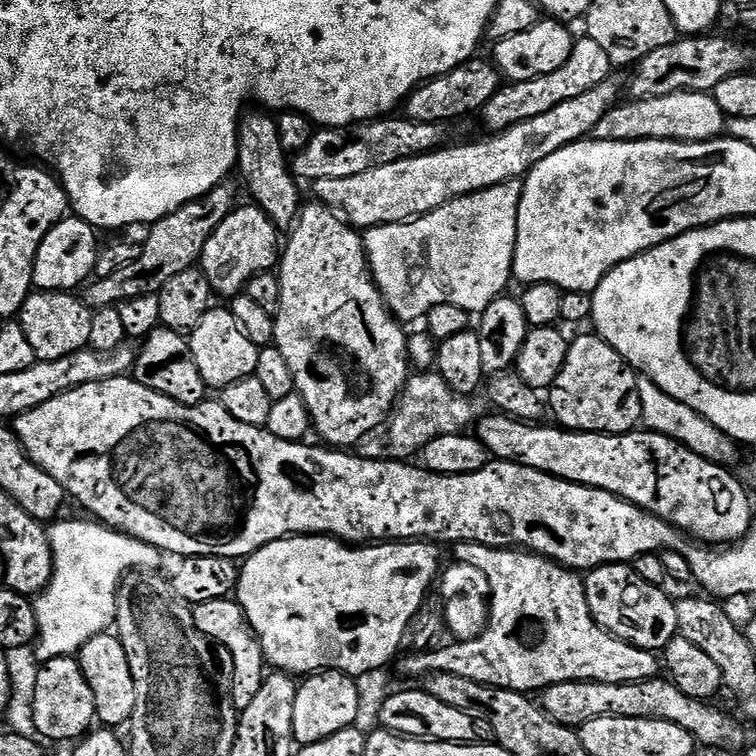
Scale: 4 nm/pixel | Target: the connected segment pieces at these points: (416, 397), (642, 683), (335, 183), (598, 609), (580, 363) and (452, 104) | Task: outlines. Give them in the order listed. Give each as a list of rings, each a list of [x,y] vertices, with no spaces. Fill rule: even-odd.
[[[435,370],[409,375],[408,381],[404,383],[404,390],[398,397],[398,407],[386,426],[364,438],[358,448],[359,455],[367,460],[411,461],[419,457],[427,444],[434,442],[434,438],[467,433],[478,420],[476,402],[473,397],[450,390],[450,386],[446,386],[440,373]]]
[[[653,678],[611,684],[610,682],[594,682],[593,680],[571,680],[558,682],[543,689],[542,707],[544,713],[551,716],[554,722],[564,724],[567,728],[579,729],[581,724],[594,718],[621,716],[622,718],[646,718],[674,722],[682,726],[696,739],[697,745],[708,748],[740,748],[744,744],[744,728],[728,712],[722,712],[715,705],[703,700],[686,698],[678,686],[674,686],[667,678]]]
[[[616,78],[603,80],[598,82],[598,86],[594,86],[594,90],[586,90],[586,94],[570,98],[546,110],[546,114],[538,114],[538,118],[530,118],[526,122],[510,126],[504,132],[489,135],[487,137],[489,140],[476,140],[473,144],[462,145],[461,148],[452,148],[453,146],[437,148],[435,152],[427,152],[424,156],[411,156],[402,162],[390,162],[386,166],[366,170],[366,174],[354,174],[354,178],[317,180],[314,184],[315,199],[325,207],[343,214],[347,223],[360,230],[376,228],[379,224],[403,224],[405,220],[415,220],[418,216],[425,216],[428,212],[438,210],[449,200],[456,200],[460,196],[469,196],[527,176],[530,169],[538,166],[538,162],[542,162],[542,158],[550,158],[554,150],[562,150],[574,142],[591,137],[594,126],[598,126],[598,122],[602,122],[605,114],[616,107],[621,99],[619,96],[620,84]]]
[[[631,563],[603,564],[591,569],[583,581],[590,614],[610,635],[656,654],[679,633],[677,601],[668,597],[661,585],[638,578]]]
[[[591,335],[580,336],[569,343],[566,362],[547,393],[547,407],[551,414],[553,412],[556,415],[555,423],[569,432],[601,432],[607,436],[624,436],[628,432],[635,432],[642,424],[642,398],[638,398],[637,369],[631,368],[622,354],[618,354],[618,350],[614,350],[614,346],[607,344],[600,335]]]
[[[473,58],[460,64],[454,70],[446,74],[436,76],[432,80],[426,80],[419,88],[413,90],[407,98],[407,119],[421,124],[422,122],[434,122],[443,124],[460,120],[471,112],[479,113],[494,98],[494,94],[502,87],[500,69],[491,59]]]

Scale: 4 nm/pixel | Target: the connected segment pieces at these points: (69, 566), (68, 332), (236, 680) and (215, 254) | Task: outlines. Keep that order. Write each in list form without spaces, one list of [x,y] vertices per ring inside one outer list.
[[[60,518],[47,529],[48,541],[52,547],[52,581],[47,588],[35,597],[36,610],[36,648],[37,661],[53,660],[59,656],[75,657],[80,647],[90,638],[109,631],[116,618],[116,591],[120,588],[120,577],[133,570],[159,569],[162,553],[159,548],[150,546],[133,536],[126,536],[114,528],[99,522],[84,520],[64,520]]]
[[[36,290],[26,298],[26,302],[21,306],[18,322],[22,326],[22,334],[26,334],[26,339],[34,350],[37,361],[57,360],[58,358],[66,358],[75,352],[83,352],[88,348],[92,313],[93,309],[89,308],[79,295],[72,292],[42,292]]]
[[[225,598],[222,600],[211,600],[202,602],[193,607],[194,622],[196,629],[202,635],[207,636],[213,645],[222,647],[228,651],[228,656],[232,659],[230,667],[230,699],[237,710],[242,710],[254,702],[258,690],[262,690],[262,682],[266,675],[266,661],[264,651],[242,610],[242,606],[236,603],[235,599]]]
[[[233,207],[232,213],[221,222],[218,230],[210,234],[199,258],[198,266],[206,274],[217,297],[231,298],[241,295],[258,274],[271,272],[277,267],[282,251],[281,237],[280,240],[276,237],[277,226],[270,222],[270,218],[266,218],[266,214],[260,208],[247,207]]]

